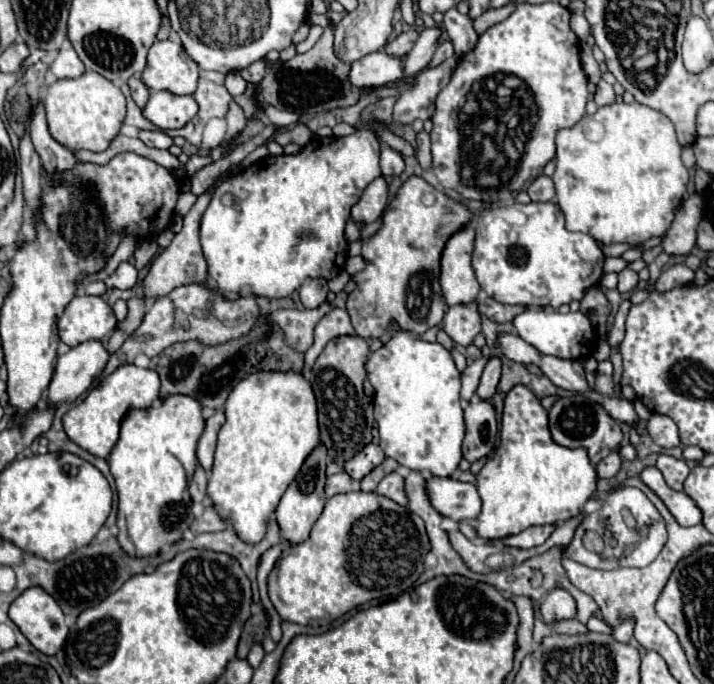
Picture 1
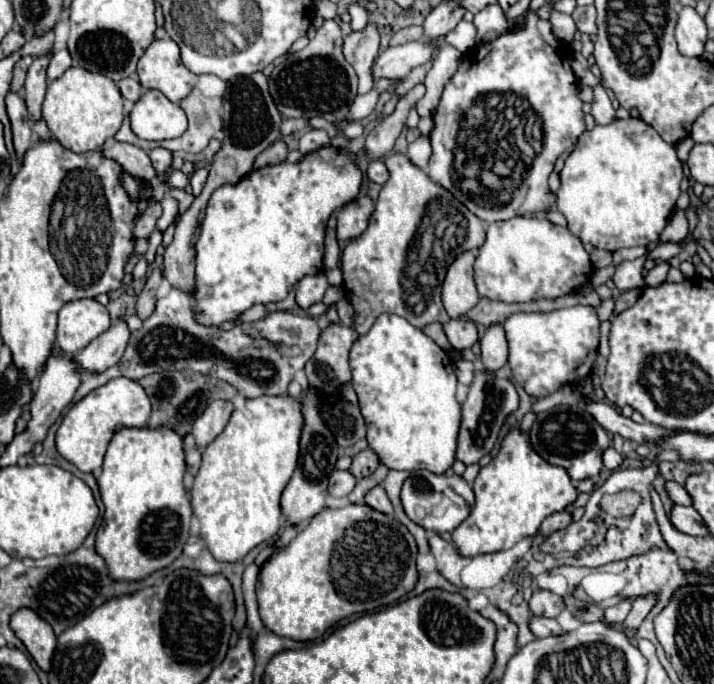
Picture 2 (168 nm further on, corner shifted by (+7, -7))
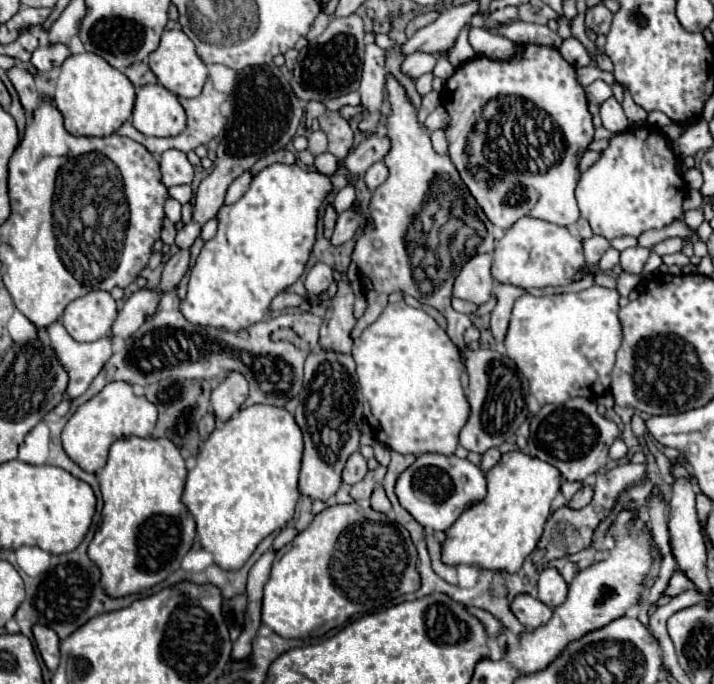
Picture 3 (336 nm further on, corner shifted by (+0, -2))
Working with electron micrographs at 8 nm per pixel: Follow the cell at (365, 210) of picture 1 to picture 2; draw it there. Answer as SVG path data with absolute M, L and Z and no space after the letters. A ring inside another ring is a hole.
M361 196L345 204L337 212L337 240L351 240L355 236L361 236L369 224L373 208L375 204L369 196Z

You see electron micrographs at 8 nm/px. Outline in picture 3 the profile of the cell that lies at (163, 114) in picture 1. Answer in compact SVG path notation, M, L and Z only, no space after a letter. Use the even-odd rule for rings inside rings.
M162 85L136 89L134 127L150 137L174 137L186 129L186 111L178 97Z

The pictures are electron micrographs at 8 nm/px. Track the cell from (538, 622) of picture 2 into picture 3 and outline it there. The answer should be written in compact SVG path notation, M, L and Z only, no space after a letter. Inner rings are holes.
M518 595L512 601L512 611L514 615L520 619L520 623L528 629L534 627L542 627L542 623L550 621L550 615L554 613L548 605L544 605L542 601L538 601L532 595Z

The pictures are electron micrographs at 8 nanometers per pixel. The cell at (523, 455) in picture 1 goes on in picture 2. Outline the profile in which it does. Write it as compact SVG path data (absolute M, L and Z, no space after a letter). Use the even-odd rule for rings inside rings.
M519 428L507 434L499 454L481 468L473 482L473 490L477 502L471 514L451 532L457 552L465 558L493 554L515 546L523 538L537 534L547 516L565 510L577 498L577 490L567 472L547 464L537 452L533 452L527 434L523 434Z

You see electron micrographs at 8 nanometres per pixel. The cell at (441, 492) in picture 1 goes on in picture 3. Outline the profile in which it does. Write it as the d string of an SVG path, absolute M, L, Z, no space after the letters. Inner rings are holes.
M426 453L420 455L396 481L396 495L400 505L426 529L446 531L470 507L486 497L486 479L478 465L456 455Z

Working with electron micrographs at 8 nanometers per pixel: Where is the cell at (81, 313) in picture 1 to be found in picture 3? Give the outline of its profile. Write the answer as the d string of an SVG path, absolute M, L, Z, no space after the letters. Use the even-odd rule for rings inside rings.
M90 291L64 309L62 325L74 341L98 341L110 331L116 315L116 301L108 291Z

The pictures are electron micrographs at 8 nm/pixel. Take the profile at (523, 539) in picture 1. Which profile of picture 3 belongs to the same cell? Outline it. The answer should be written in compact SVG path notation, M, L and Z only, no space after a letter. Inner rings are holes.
M584 485L584 489L580 489L580 491L568 501L568 507L570 507L570 509L582 509L582 507L586 507L586 505L590 503L590 499L592 499L592 487L590 487L590 485Z

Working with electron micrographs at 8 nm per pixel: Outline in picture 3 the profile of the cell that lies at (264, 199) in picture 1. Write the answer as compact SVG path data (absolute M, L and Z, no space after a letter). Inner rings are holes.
M274 163L264 167L258 175L254 175L250 189L234 205L220 207L216 215L218 233L216 237L204 243L196 259L188 283L188 295L180 303L182 315L190 323L206 327L226 327L228 331L240 331L262 321L268 313L270 301L278 293L286 291L292 283L296 283L302 275L302 269L306 267L316 243L316 221L320 205L326 201L330 193L332 181L328 175L322 175L320 171L300 169L296 163Z

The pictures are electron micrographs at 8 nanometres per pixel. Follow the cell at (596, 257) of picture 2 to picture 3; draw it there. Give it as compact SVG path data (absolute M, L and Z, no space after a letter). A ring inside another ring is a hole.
M594 235L592 239L586 239L582 245L584 245L584 257L586 257L588 267L594 267L600 261L602 253L606 249L610 249L610 241L600 237L600 235Z

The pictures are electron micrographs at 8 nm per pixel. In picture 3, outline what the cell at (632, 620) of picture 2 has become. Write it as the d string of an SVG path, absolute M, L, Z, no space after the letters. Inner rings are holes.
M674 571L672 573L672 577L670 577L670 581L668 581L668 585L666 585L666 589L664 589L664 593L662 593L662 597L676 597L678 593L682 593L684 589L694 589L694 583L690 583L690 579L686 579L686 575L682 575L682 571Z

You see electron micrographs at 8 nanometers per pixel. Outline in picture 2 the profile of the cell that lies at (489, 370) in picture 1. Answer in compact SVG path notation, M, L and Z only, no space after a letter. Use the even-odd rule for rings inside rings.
M493 324L485 330L481 338L481 364L483 368L491 368L491 372L497 372L503 364L507 364L507 340L503 324Z

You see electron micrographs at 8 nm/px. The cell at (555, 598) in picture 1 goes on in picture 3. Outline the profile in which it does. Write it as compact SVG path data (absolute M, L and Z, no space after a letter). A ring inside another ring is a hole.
M548 567L540 573L540 579L538 579L538 599L542 603L546 603L548 607L558 607L566 601L566 591L568 591L568 585L564 583L562 575Z

